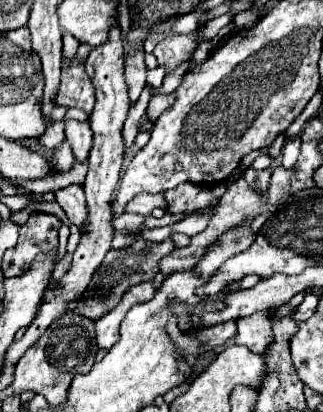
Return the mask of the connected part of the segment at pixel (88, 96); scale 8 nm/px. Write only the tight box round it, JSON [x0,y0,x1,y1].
[55,59,95,115]

